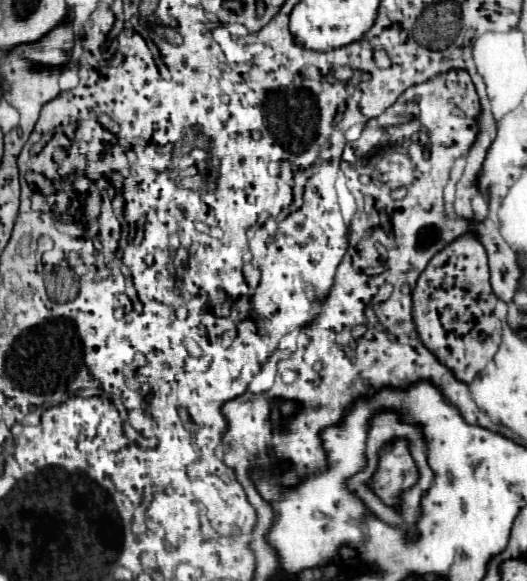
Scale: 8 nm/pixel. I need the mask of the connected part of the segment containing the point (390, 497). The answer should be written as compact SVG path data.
M392 441L380 451L378 471L372 479L372 489L386 505L396 505L402 491L410 489L418 479L418 469L412 461L406 441Z

